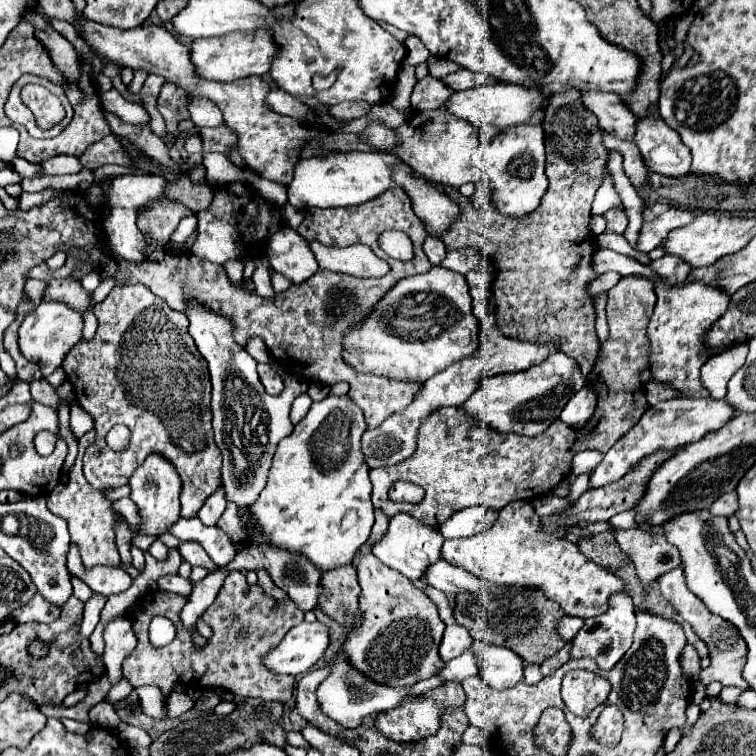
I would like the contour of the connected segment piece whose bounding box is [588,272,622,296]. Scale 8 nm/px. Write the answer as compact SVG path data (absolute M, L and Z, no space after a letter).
M606 272L606 274L600 274L600 276L590 284L588 294L590 294L590 296L596 296L596 294L600 294L600 292L608 292L614 284L618 284L620 278L622 278L622 276L620 276L618 272Z

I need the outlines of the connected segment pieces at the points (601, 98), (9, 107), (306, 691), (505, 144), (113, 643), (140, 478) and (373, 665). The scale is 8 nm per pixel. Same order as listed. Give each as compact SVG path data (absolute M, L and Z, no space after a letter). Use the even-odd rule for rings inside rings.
M582 92L582 102L588 110L596 114L600 120L600 128L610 136L618 136L620 140L634 140L634 126L638 118L630 110L630 106L618 96L608 92Z
M24 74L12 88L10 92L10 98L6 102L6 116L12 120L12 122L18 122L18 124L24 124L26 130L30 132L30 136L34 138L54 138L58 132L62 132L62 128L66 128L66 124L70 122L72 118L72 104L66 100L66 96L62 94L62 88L60 86L54 86L50 80L46 78L40 78L40 76L34 76L34 74ZM26 84L40 84L44 88L48 88L52 94L56 94L60 100L62 100L62 106L66 108L66 116L60 124L48 128L48 130L42 130L38 124L36 124L36 116L32 114L32 110L22 102L20 98L20 90L26 86Z
M324 664L324 668L310 670L306 676L298 680L298 690L296 690L296 710L300 716L304 716L310 724L318 726L322 732L328 732L330 736L336 736L342 732L342 724L334 724L334 720L328 720L328 716L322 716L322 710L318 708L318 698L316 698L316 688L326 680L330 674L332 664Z
M508 126L492 140L486 156L482 156L480 168L486 174L488 186L492 188L494 204L502 214L526 216L538 208L540 198L548 188L548 180L544 176L544 160L544 130L540 126Z
M120 616L114 622L110 622L103 632L103 639L106 642L104 664L108 668L108 674L112 674L110 684L116 686L122 680L120 666L122 666L124 658L130 656L130 652L134 650L134 644L136 644L136 636L130 626L130 620L126 616Z
M150 452L150 456L146 456L144 464L140 464L136 468L136 472L132 474L130 486L132 486L130 498L136 502L142 518L144 518L144 526L140 532L152 534L152 536L168 532L170 524L174 524L180 518L182 480L180 480L174 464L170 464L170 460L166 460L164 456L158 456L158 452Z
M372 552L360 560L358 566L360 592L360 618L352 634L344 640L340 654L370 680L390 684L394 688L410 688L420 680L438 676L446 662L440 658L438 648L446 624L442 622L436 604L406 580L400 572L378 562Z

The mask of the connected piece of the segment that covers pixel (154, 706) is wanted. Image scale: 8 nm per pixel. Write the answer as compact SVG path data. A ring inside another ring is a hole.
M142 686L136 690L140 694L140 706L142 712L150 718L164 718L164 694L156 686Z

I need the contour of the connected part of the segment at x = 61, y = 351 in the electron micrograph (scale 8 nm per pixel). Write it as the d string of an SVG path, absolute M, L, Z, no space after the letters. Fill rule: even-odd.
M46 300L42 304L38 304L22 322L18 336L20 336L20 350L22 354L40 364L42 374L48 378L62 364L64 356L70 352L70 348L80 342L82 338L82 328L84 328L84 314L76 312L74 308L70 308L64 302L54 302L54 300Z

